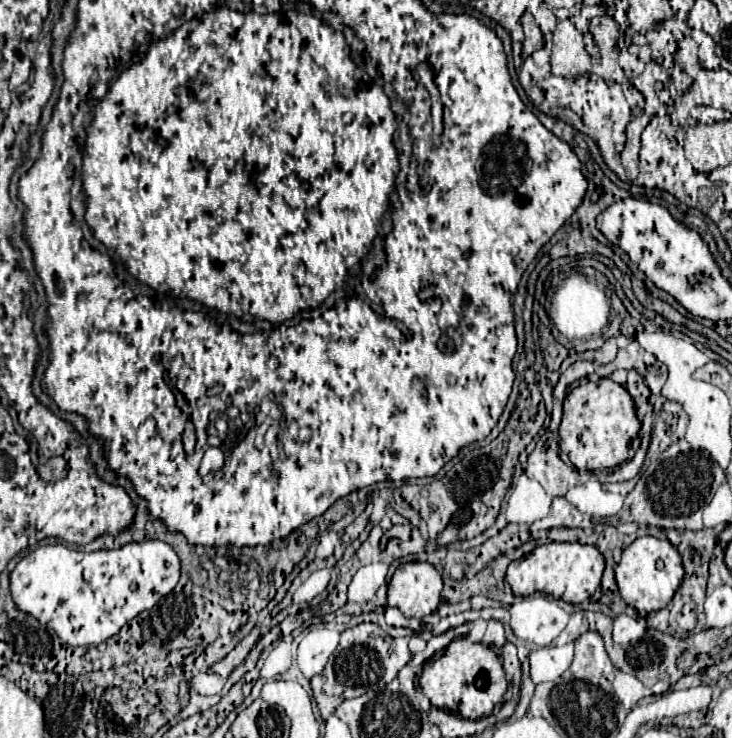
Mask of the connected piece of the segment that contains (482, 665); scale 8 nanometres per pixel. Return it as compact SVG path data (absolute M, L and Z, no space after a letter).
M468 637L454 639L444 651L428 659L418 683L422 693L430 699L432 707L458 713L464 719L480 719L492 715L494 707L504 701L504 693L508 691L506 673L498 661L498 655L490 647L474 643Z

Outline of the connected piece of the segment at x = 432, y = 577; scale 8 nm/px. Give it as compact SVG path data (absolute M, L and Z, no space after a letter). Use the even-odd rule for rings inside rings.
M404 563L388 583L388 605L398 607L406 619L422 621L440 605L442 577L430 563Z

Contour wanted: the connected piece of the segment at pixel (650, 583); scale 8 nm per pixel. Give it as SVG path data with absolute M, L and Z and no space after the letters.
M640 537L622 551L622 559L616 565L616 583L622 599L632 605L642 617L664 609L684 579L682 559L676 547L668 539Z

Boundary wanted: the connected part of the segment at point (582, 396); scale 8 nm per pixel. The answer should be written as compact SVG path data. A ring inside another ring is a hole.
M604 377L598 383L584 381L564 399L564 415L560 425L560 451L578 471L600 473L628 461L630 443L640 431L634 401L626 387Z

